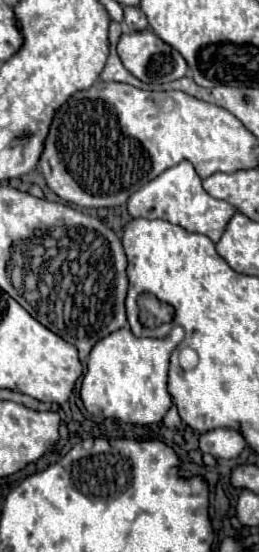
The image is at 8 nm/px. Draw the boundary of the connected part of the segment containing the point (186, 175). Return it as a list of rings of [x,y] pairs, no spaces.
[[[180,162],[174,168],[168,168],[166,172],[162,172],[158,178],[150,180],[148,184],[144,184],[140,190],[136,190],[130,198],[128,198],[128,214],[132,218],[160,218],[160,220],[168,220],[176,226],[182,226],[188,232],[196,232],[196,234],[204,234],[208,236],[212,242],[218,242],[228,220],[234,214],[234,206],[212,198],[204,188],[202,188],[202,180],[196,174],[194,166],[190,162]]]

